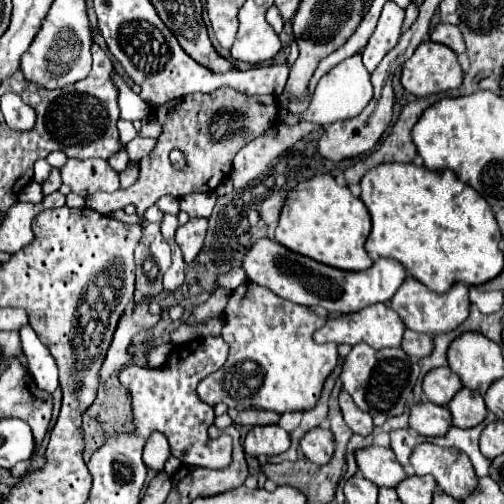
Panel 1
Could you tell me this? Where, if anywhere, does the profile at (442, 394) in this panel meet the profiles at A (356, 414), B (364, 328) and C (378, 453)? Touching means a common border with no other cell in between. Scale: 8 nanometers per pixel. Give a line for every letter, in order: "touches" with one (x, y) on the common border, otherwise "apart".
A: apart
B: apart
C: apart

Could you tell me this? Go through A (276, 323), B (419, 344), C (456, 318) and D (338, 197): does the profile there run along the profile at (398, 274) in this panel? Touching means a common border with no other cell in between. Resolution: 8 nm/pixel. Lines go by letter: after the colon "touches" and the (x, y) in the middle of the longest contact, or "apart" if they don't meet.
A: touches (277, 294)
B: apart
C: touches (398, 289)
D: touches (316, 260)

